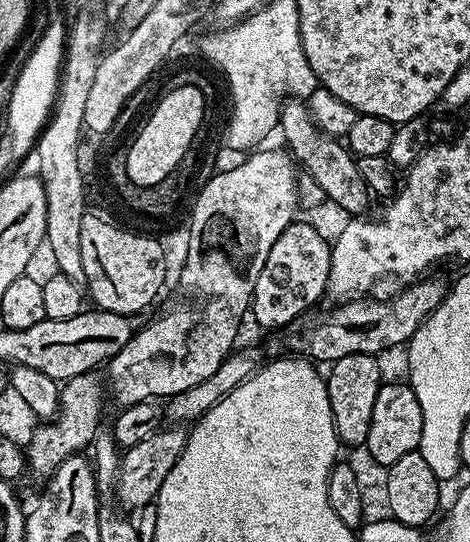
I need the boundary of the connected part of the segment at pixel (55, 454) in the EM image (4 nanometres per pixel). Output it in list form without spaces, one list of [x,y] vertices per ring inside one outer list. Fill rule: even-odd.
[[[95,375],[76,376],[63,381],[60,389],[60,410],[55,417],[41,423],[26,447],[26,468],[36,476],[47,478],[58,470],[68,456],[83,453],[101,431],[100,411],[104,408],[104,392]]]

